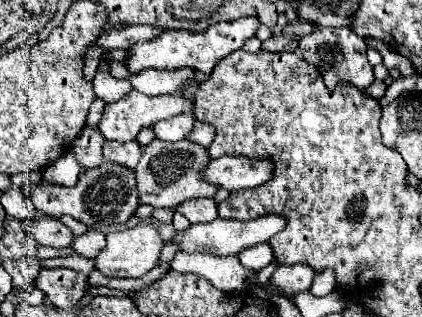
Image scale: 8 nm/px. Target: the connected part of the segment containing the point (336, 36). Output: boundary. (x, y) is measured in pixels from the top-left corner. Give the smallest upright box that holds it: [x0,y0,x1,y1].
[298,26,374,90]

